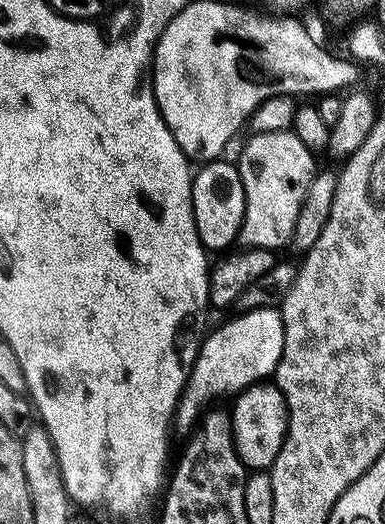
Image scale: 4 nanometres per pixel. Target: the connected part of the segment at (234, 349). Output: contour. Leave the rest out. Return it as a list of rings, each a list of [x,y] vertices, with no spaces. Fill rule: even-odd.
[[[270,307],[248,315],[236,314],[234,318],[202,340],[198,348],[199,360],[196,363],[194,360],[190,368],[187,389],[183,393],[184,408],[206,408],[210,399],[223,399],[226,395],[238,397],[259,382],[270,380],[279,368],[285,349],[282,310]]]

